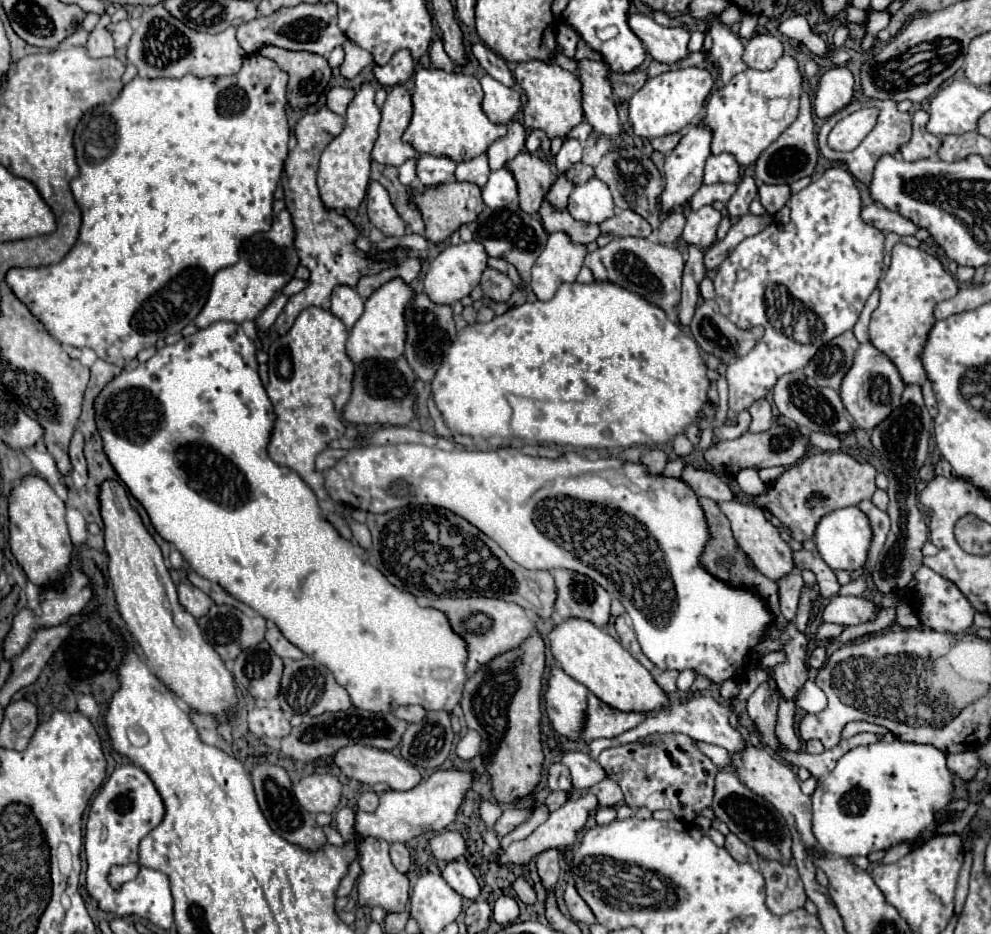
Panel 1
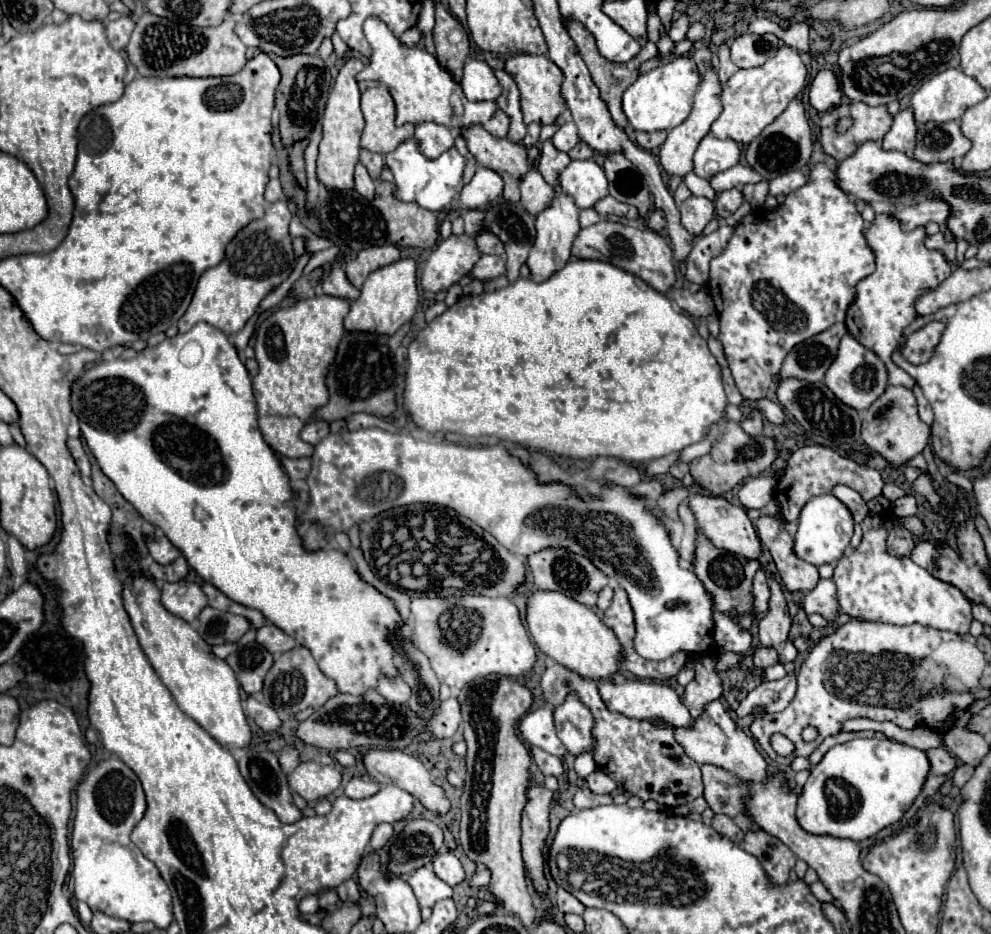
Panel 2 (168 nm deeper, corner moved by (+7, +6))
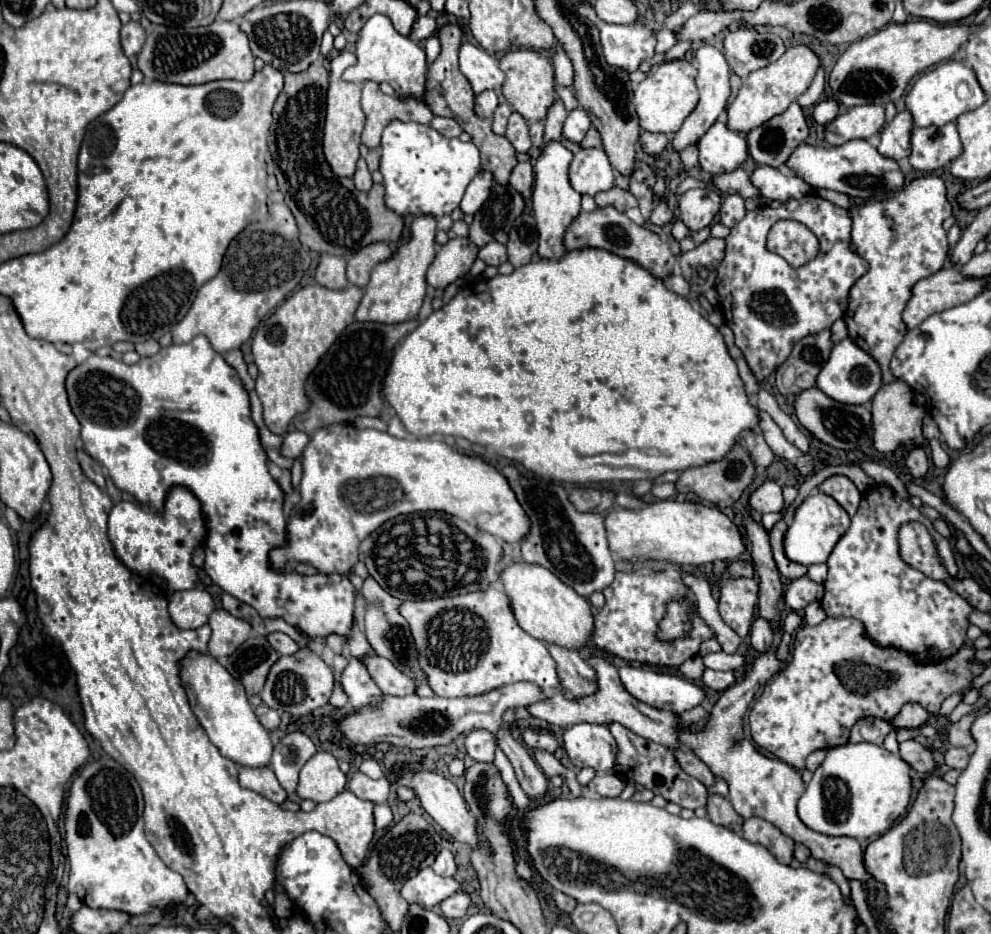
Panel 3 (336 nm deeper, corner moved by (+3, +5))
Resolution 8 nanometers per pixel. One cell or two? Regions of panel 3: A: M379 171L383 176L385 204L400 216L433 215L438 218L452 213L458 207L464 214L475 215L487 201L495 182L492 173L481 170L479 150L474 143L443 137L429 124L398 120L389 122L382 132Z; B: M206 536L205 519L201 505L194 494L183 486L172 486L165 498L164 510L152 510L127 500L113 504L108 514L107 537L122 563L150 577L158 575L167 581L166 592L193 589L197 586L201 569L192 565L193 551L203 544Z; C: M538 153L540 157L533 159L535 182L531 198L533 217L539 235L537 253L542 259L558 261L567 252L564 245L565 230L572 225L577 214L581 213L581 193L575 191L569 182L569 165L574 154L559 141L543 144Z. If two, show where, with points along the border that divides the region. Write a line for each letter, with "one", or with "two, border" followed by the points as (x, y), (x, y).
A: two, border (480, 169), (469, 181), (459, 206)
B: one
C: one

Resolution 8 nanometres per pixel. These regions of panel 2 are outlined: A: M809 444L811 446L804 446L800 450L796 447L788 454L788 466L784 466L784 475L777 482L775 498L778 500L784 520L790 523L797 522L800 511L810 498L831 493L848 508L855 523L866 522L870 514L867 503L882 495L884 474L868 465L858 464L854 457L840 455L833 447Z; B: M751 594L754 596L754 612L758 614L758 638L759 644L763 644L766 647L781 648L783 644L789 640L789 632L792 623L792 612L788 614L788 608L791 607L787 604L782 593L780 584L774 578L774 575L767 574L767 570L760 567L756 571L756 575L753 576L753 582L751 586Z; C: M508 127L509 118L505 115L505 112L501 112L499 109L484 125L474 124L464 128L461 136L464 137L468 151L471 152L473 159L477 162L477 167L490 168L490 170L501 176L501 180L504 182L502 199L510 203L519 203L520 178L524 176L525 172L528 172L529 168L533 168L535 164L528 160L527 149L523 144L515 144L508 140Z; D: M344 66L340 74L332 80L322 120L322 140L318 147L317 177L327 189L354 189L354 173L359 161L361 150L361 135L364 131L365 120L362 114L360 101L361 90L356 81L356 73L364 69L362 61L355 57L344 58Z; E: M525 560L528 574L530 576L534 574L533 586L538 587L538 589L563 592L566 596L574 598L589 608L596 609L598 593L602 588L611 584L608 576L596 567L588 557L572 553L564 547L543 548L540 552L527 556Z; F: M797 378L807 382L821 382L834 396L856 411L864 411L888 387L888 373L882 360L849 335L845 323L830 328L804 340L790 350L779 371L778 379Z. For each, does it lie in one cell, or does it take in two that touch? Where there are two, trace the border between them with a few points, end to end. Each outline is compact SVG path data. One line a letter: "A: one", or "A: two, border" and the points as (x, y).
A: two, border (831, 492), (838, 483), (843, 483), (851, 487), (866, 503)
B: two, border (768, 575), (768, 608), (758, 617)
C: two, border (483, 125), (493, 135), (506, 137)
D: one
E: one
F: two, border (847, 333), (838, 342), (835, 357), (829, 364), (823, 380)

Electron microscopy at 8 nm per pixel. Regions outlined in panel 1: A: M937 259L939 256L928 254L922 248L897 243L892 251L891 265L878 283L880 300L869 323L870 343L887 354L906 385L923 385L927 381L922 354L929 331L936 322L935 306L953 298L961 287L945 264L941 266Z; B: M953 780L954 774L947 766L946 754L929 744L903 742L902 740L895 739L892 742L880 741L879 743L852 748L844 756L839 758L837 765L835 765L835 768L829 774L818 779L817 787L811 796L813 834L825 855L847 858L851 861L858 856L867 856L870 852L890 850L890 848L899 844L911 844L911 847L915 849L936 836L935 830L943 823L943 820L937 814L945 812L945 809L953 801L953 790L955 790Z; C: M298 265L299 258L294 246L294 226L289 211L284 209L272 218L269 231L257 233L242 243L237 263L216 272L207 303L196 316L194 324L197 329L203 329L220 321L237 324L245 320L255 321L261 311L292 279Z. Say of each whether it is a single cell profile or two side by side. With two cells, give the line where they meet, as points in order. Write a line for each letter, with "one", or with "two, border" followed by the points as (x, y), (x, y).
A: one
B: one
C: one

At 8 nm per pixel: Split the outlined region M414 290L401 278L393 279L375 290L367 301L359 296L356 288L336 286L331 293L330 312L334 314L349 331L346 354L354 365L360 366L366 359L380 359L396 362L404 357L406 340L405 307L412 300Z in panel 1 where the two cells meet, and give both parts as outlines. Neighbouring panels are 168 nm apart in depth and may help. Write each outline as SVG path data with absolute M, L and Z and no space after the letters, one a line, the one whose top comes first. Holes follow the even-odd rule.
M401 278L393 279L375 290L371 297L364 301L364 311L359 317L346 342L346 354L354 365L360 366L366 359L380 359L396 362L404 357L406 340L405 307L412 300L414 290Z
M336 286L331 293L330 312L334 314L348 331L351 331L356 320L364 311L364 301L356 288Z

